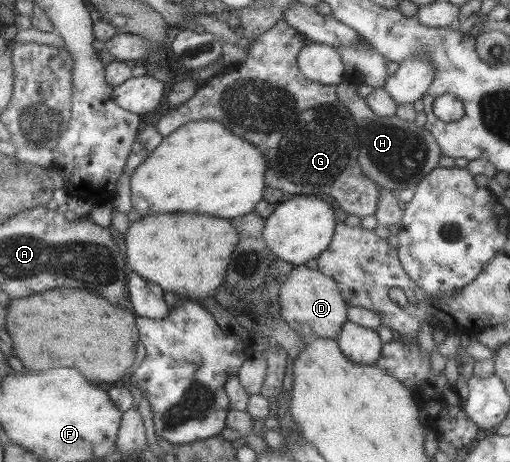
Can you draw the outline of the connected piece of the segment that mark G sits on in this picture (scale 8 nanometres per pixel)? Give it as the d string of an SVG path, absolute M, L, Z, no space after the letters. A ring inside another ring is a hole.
M280 19L270 30L259 34L256 41L246 47L246 60L224 67L222 73L205 80L195 94L181 105L170 108L157 123L157 131L163 136L172 134L183 124L196 120L217 120L236 136L258 146L266 162L292 162L292 164L266 164L266 184L290 194L298 192L298 186L310 188L304 194L325 197L338 204L348 215L360 218L377 211L379 186L368 178L359 165L360 139L358 129L347 106L337 95L337 85L323 85L308 80L300 72L297 58L306 45L302 33Z

